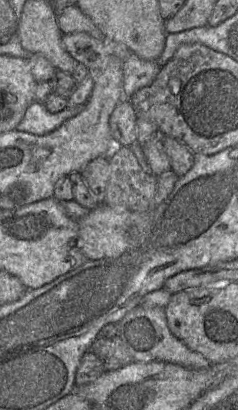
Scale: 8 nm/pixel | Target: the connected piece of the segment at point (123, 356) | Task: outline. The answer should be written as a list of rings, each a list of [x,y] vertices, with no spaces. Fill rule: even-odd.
[[[117,335],[111,338],[98,336],[90,351],[103,362],[106,371],[118,370],[134,361],[126,344]]]

